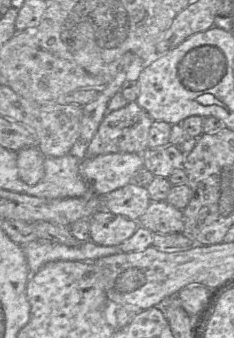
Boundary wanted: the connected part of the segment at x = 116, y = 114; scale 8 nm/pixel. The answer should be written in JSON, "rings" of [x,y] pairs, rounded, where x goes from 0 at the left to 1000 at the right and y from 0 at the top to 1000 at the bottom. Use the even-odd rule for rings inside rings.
{"rings":[[[581,296],[457,331],[368,444],[363,470],[466,453],[607,456],[632,438],[654,358]]]}

